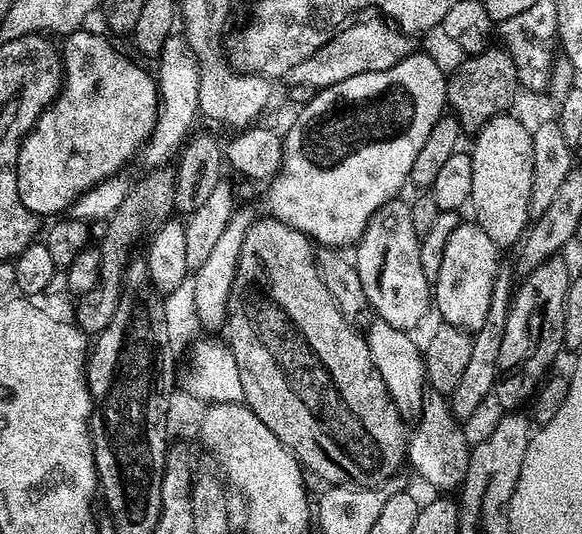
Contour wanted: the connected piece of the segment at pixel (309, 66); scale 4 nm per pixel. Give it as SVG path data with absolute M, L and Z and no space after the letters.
M371 16L368 22L355 20L333 35L313 56L301 60L297 68L285 75L291 86L305 86L312 92L318 92L333 84L341 84L341 80L349 80L349 76L357 76L361 72L381 72L385 68L393 68L401 60L405 60L413 52L412 35L404 34L398 26L379 16Z

